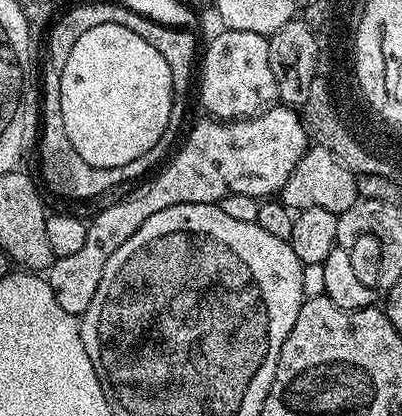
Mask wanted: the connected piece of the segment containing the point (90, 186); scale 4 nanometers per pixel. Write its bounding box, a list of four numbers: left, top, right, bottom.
[36,85,167,199]

